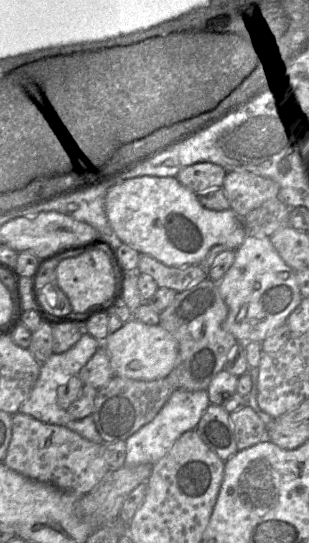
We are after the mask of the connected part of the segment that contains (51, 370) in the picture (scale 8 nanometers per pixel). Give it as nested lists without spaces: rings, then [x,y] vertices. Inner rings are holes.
[[[85,332],[81,338],[67,351],[60,354],[53,353],[46,362],[41,363],[39,378],[28,398],[19,408],[18,413],[32,416],[46,424],[67,427],[83,438],[94,443],[104,443],[91,415],[75,420],[69,415],[67,410],[61,408],[57,403],[57,388],[60,385],[66,384],[72,376],[79,375],[82,367],[89,361],[101,345],[102,342]]]

